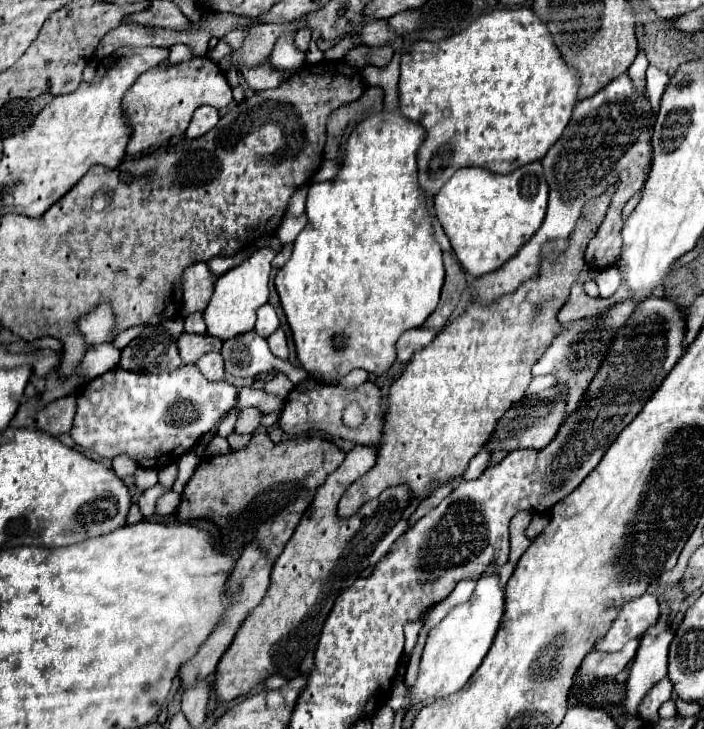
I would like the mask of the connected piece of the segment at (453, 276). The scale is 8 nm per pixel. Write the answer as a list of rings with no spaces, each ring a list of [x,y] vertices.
[[[449,253],[443,255],[443,261],[445,261],[447,275],[445,275],[443,291],[441,291],[441,301],[439,301],[437,309],[429,315],[429,319],[421,325],[423,329],[441,331],[443,325],[447,323],[447,319],[451,317],[453,309],[457,307],[457,303],[461,299],[461,293],[465,289],[465,271],[461,269],[461,265]]]

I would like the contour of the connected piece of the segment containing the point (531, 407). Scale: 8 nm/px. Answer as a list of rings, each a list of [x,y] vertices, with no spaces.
[[[551,387],[545,389],[539,395],[533,397],[523,397],[523,401],[519,401],[515,407],[507,409],[507,413],[501,417],[501,421],[495,427],[495,433],[489,437],[487,447],[483,447],[489,453],[495,451],[515,451],[515,449],[545,449],[553,437],[557,435],[561,421],[563,421],[563,389],[561,387]]]

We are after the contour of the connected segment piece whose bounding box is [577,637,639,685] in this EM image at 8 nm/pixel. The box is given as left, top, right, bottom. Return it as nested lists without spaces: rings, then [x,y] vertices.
[[[639,639],[627,641],[627,645],[615,653],[603,653],[603,651],[591,651],[577,673],[577,681],[589,685],[595,677],[615,677],[633,657],[639,647]]]

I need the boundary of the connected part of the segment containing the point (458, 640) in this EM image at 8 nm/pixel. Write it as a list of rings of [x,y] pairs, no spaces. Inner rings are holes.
[[[497,573],[485,575],[477,581],[477,587],[471,595],[469,601],[457,605],[427,637],[423,657],[421,657],[421,667],[419,667],[419,677],[415,681],[413,689],[407,689],[405,683],[397,683],[391,691],[389,705],[393,709],[409,707],[415,701],[423,699],[437,699],[437,697],[447,697],[455,691],[459,691],[467,679],[475,673],[475,669],[481,665],[483,657],[487,655],[495,633],[501,625],[505,613],[505,587],[501,587],[501,579]]]

